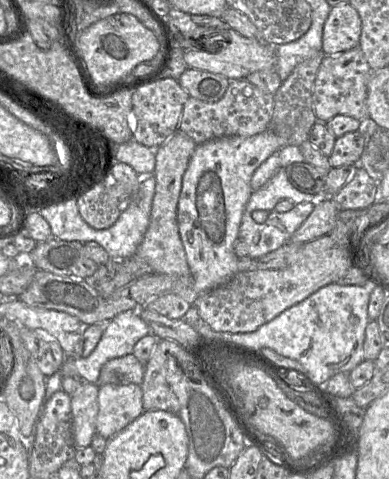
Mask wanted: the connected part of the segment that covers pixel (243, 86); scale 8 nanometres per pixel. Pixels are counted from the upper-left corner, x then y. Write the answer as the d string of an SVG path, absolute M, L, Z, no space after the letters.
M246 79L229 80L229 86L223 97L214 103L207 103L189 97L184 105L178 129L191 137L197 145L207 141L230 136L254 136L269 129L274 108L274 95L263 92Z

